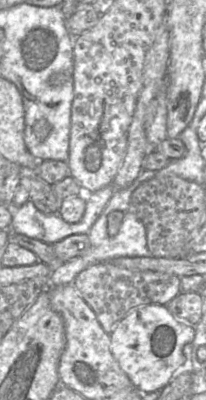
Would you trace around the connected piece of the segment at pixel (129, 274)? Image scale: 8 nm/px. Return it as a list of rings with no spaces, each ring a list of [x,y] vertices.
[[[100,262],[82,270],[72,285],[90,306],[103,330],[110,334],[116,324],[132,309],[148,305],[166,305],[180,293],[180,277],[154,271],[120,268],[110,262]]]

